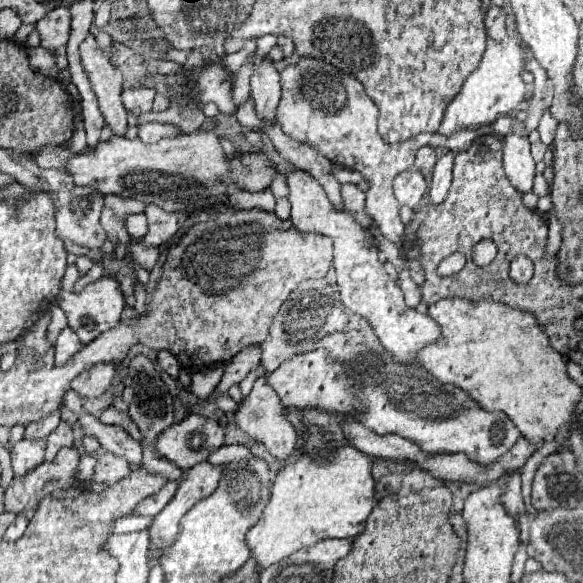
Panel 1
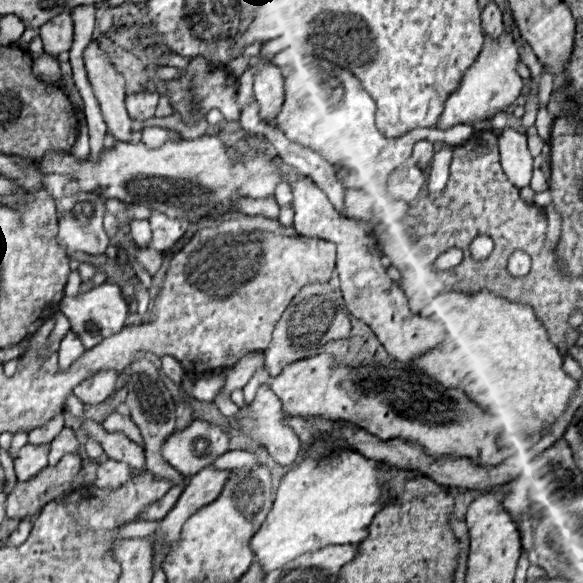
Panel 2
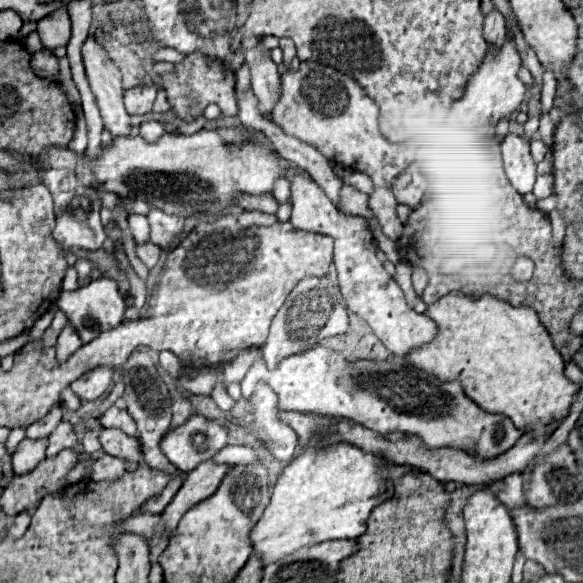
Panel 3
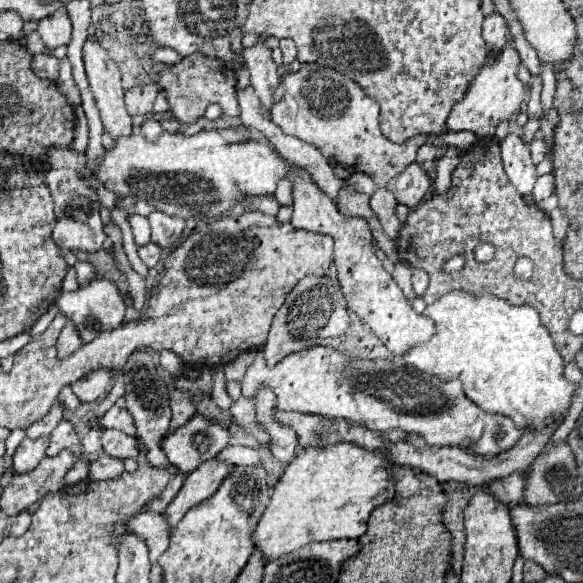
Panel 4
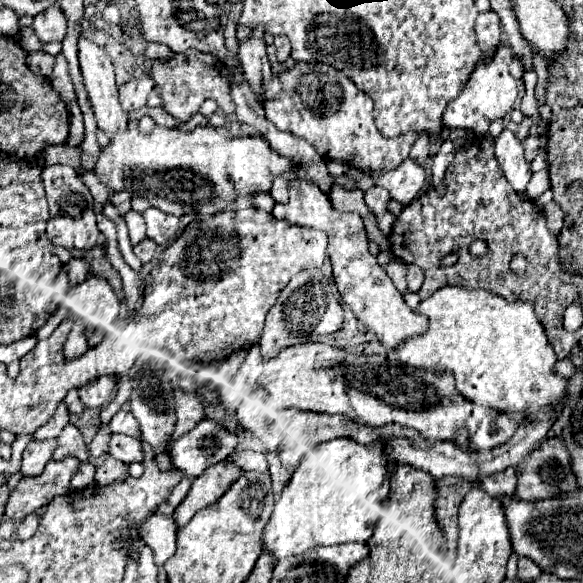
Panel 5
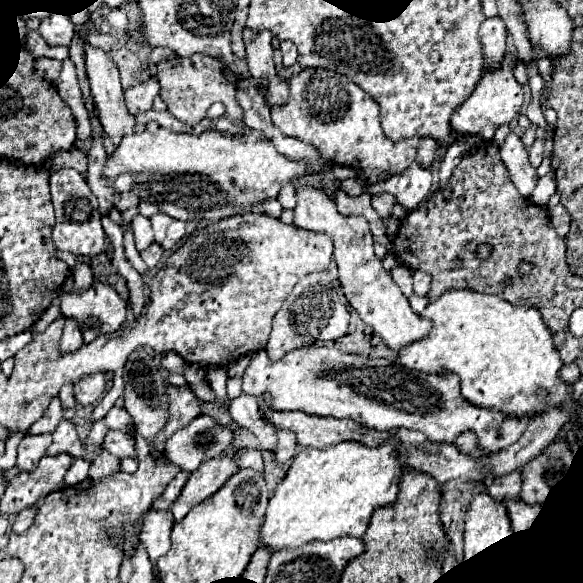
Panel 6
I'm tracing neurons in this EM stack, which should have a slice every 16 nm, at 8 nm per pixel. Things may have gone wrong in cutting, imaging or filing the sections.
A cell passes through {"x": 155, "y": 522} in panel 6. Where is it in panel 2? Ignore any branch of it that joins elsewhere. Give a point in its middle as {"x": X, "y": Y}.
{"x": 133, "y": 529}

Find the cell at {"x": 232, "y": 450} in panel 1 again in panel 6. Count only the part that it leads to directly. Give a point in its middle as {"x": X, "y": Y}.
{"x": 246, "y": 457}

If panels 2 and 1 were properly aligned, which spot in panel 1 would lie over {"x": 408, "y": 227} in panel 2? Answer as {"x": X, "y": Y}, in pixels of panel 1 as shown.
{"x": 414, "y": 231}

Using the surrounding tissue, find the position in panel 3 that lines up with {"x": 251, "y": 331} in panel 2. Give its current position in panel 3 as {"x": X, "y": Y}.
{"x": 248, "y": 326}

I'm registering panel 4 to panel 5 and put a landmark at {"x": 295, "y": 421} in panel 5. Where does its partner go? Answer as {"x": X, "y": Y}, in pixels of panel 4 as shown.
{"x": 302, "y": 424}

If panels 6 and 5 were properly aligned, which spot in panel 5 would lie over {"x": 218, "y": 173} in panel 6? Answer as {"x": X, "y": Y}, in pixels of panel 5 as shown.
{"x": 212, "y": 169}

